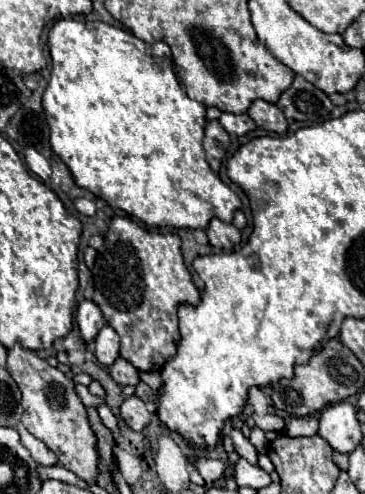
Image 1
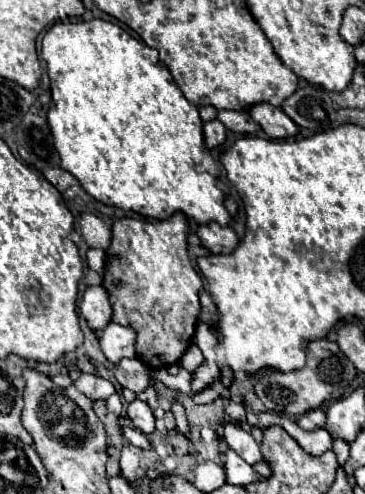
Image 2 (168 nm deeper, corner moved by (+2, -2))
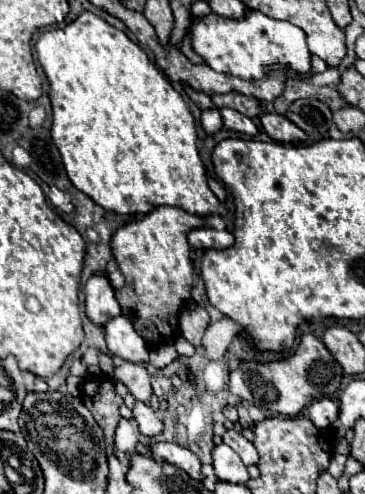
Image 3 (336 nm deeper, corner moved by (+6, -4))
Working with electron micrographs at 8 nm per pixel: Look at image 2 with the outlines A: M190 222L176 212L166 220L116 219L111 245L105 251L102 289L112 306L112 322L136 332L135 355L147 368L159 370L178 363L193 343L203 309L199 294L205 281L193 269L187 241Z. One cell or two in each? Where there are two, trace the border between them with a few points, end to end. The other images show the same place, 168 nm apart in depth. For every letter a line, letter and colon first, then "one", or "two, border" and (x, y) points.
A: one

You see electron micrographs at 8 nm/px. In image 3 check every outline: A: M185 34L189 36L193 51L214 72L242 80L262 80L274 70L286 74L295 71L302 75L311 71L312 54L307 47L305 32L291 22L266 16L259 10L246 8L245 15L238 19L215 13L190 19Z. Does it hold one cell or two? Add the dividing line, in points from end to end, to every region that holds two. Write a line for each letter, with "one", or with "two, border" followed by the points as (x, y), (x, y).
A: one

